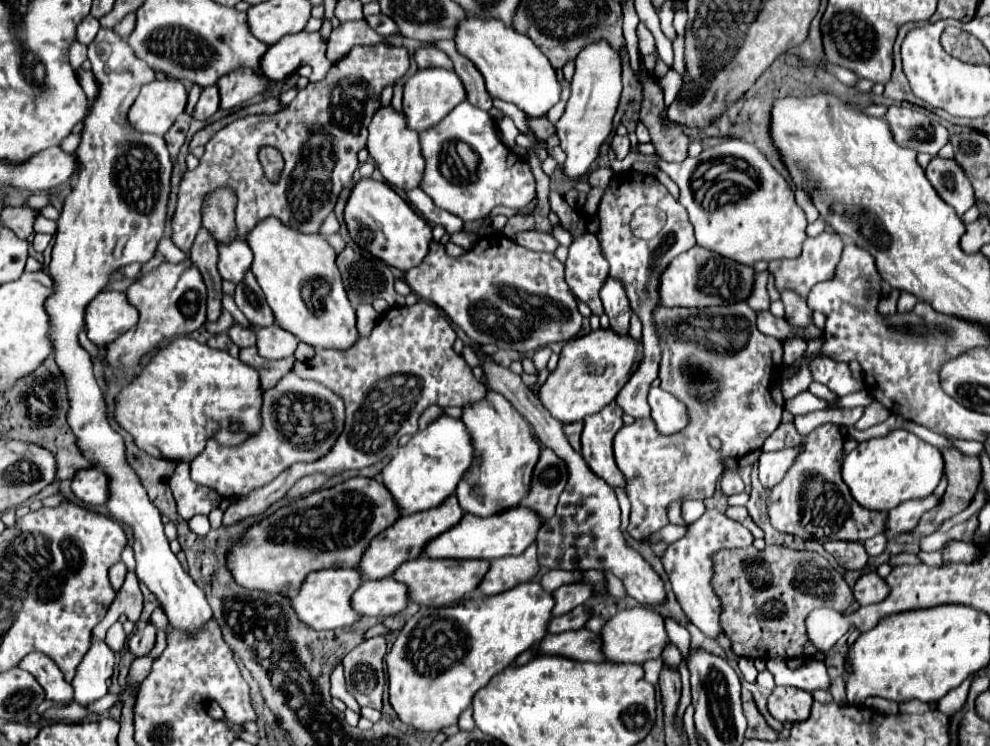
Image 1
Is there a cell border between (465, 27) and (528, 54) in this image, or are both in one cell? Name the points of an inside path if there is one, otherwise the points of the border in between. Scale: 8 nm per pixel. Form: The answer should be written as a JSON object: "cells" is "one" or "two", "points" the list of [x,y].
{"cells":"one","points":[[497,33]]}

